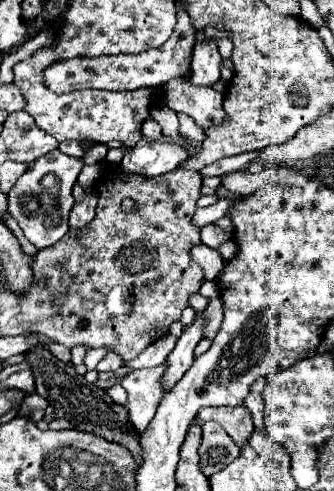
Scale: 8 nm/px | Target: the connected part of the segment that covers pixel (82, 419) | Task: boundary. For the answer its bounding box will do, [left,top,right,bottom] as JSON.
[27,348,141,464]

